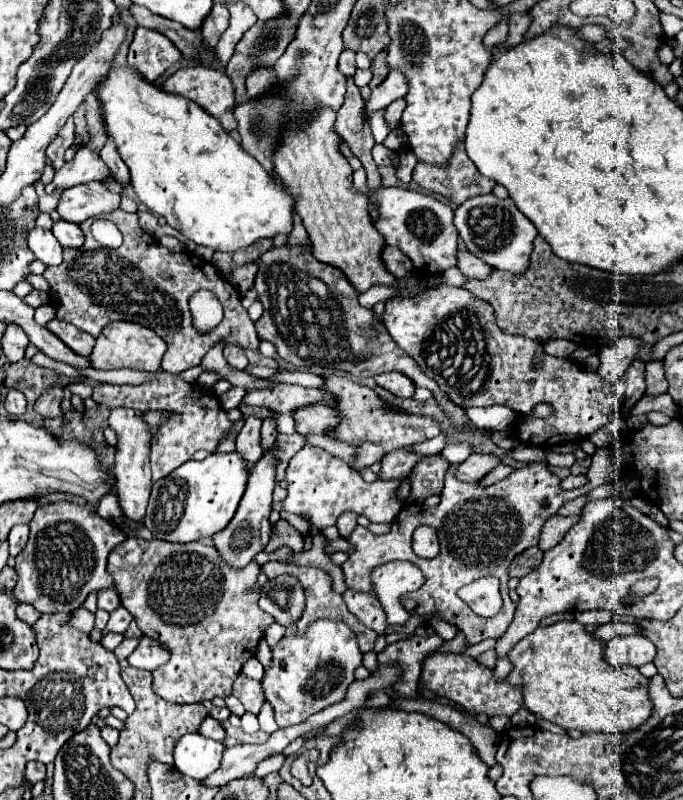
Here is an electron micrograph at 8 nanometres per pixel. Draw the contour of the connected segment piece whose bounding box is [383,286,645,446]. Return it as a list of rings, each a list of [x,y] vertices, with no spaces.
[[[437,286],[437,288],[423,290],[413,298],[389,298],[385,302],[383,326],[393,338],[393,342],[401,350],[405,350],[429,378],[433,378],[439,384],[439,388],[451,398],[453,404],[461,408],[505,404],[511,410],[515,410],[519,416],[527,416],[537,402],[549,402],[555,408],[555,414],[551,418],[517,422],[515,434],[521,442],[527,442],[527,444],[549,446],[563,440],[581,442],[579,438],[591,436],[603,424],[611,422],[613,416],[619,416],[621,410],[633,408],[637,400],[645,394],[645,362],[635,360],[621,380],[605,382],[599,374],[585,370],[577,362],[547,354],[543,350],[543,344],[537,340],[505,334],[497,326],[497,320],[493,318],[493,308],[489,306],[489,302],[477,298],[475,294],[469,294],[469,290],[465,288]]]

